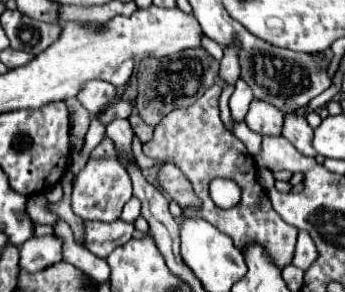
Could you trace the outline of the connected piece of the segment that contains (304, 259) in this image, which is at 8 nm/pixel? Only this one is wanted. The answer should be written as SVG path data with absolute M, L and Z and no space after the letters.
M299 232L299 238L297 238L297 250L295 250L293 264L295 264L297 268L307 270L315 260L317 260L317 248L315 248L315 242L309 238L309 234Z

